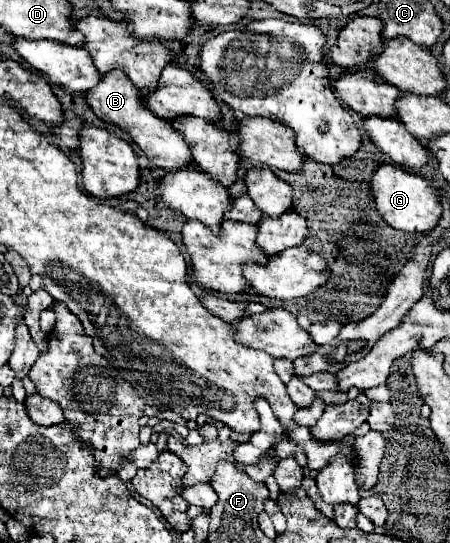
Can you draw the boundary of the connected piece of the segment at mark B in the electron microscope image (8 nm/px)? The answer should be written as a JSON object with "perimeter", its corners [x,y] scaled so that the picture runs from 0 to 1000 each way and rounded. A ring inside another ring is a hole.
{"perimeter":[[[249,129],[244,136],[231,136],[227,147],[213,155],[213,162],[204,162],[187,173],[187,180],[196,184],[209,210],[222,221],[231,221],[240,228],[258,228],[271,239],[280,239],[289,247],[293,262],[320,276],[320,284],[338,295],[338,302],[347,309],[391,313],[400,306],[413,306],[422,298],[422,276],[418,276],[404,247],[382,239],[378,232],[369,232],[373,225],[351,217],[342,206],[333,206],[311,188],[307,177],[311,177],[311,166],[284,147],[284,140],[271,129]]]}

